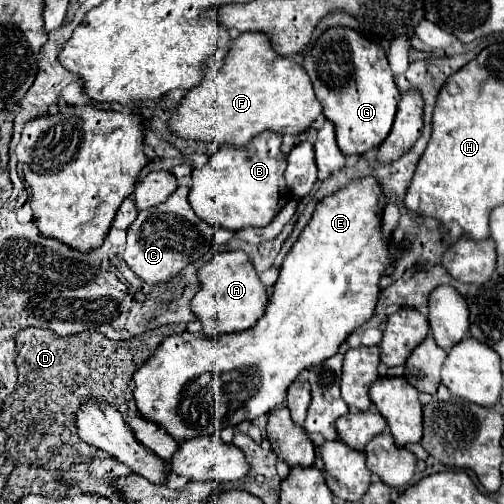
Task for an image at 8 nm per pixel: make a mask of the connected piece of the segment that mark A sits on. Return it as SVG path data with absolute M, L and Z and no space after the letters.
M242 250L236 252L218 252L208 264L198 270L200 292L192 298L192 312L204 326L204 334L208 338L216 338L222 334L234 334L252 328L266 310L268 290L260 282L252 262Z

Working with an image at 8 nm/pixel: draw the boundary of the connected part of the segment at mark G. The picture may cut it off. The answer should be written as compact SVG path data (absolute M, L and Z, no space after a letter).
M330 28L306 56L304 68L314 80L316 98L324 108L324 116L336 126L338 148L344 156L362 156L386 140L396 116L400 92L380 46L350 28Z

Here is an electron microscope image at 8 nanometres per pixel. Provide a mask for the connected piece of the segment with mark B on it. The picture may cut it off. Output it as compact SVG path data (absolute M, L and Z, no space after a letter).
M272 130L258 134L244 148L220 146L202 168L192 170L190 206L198 218L214 228L238 232L248 226L268 226L292 198L284 182L284 170L286 154L282 154L282 136Z

